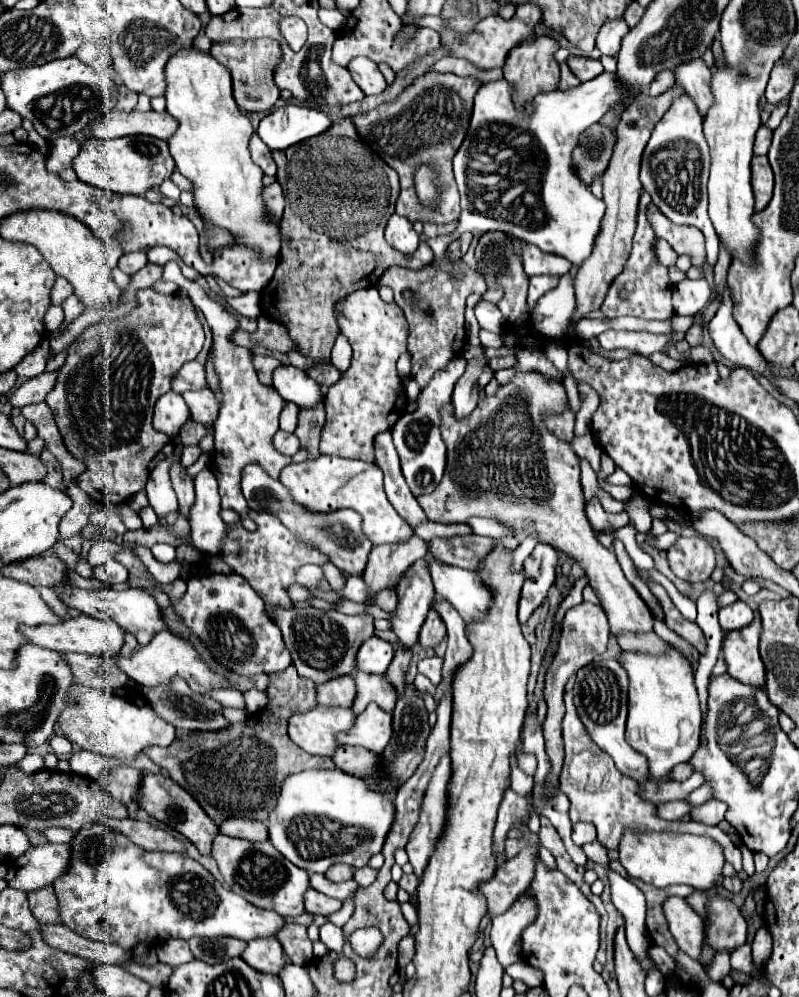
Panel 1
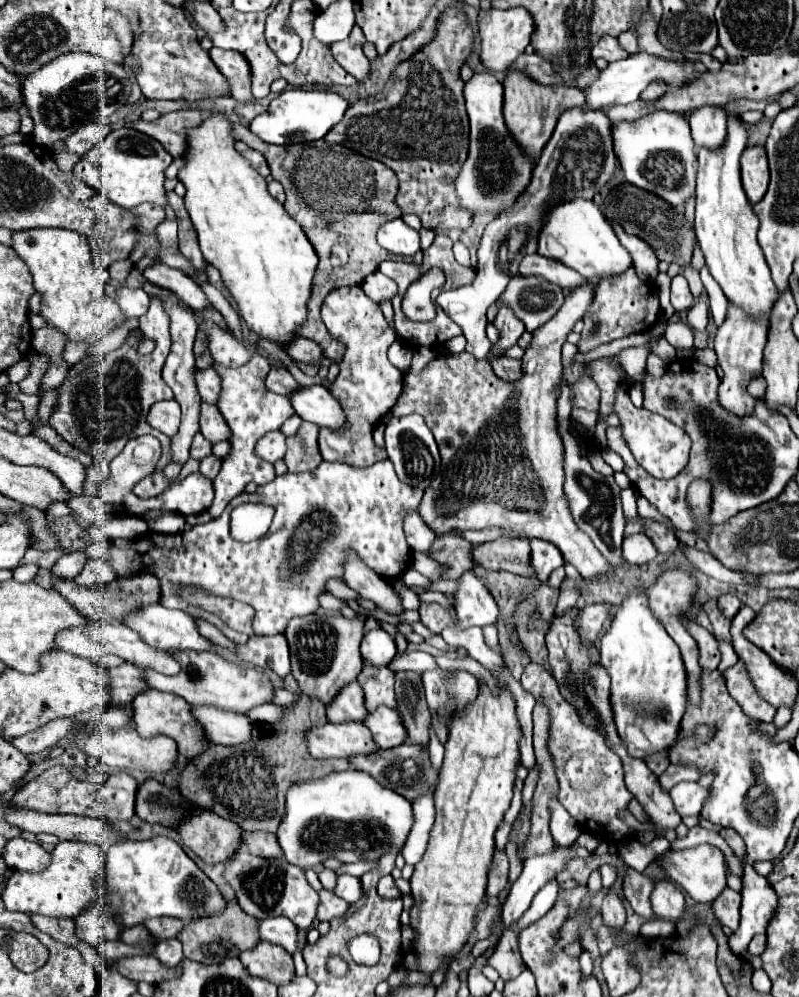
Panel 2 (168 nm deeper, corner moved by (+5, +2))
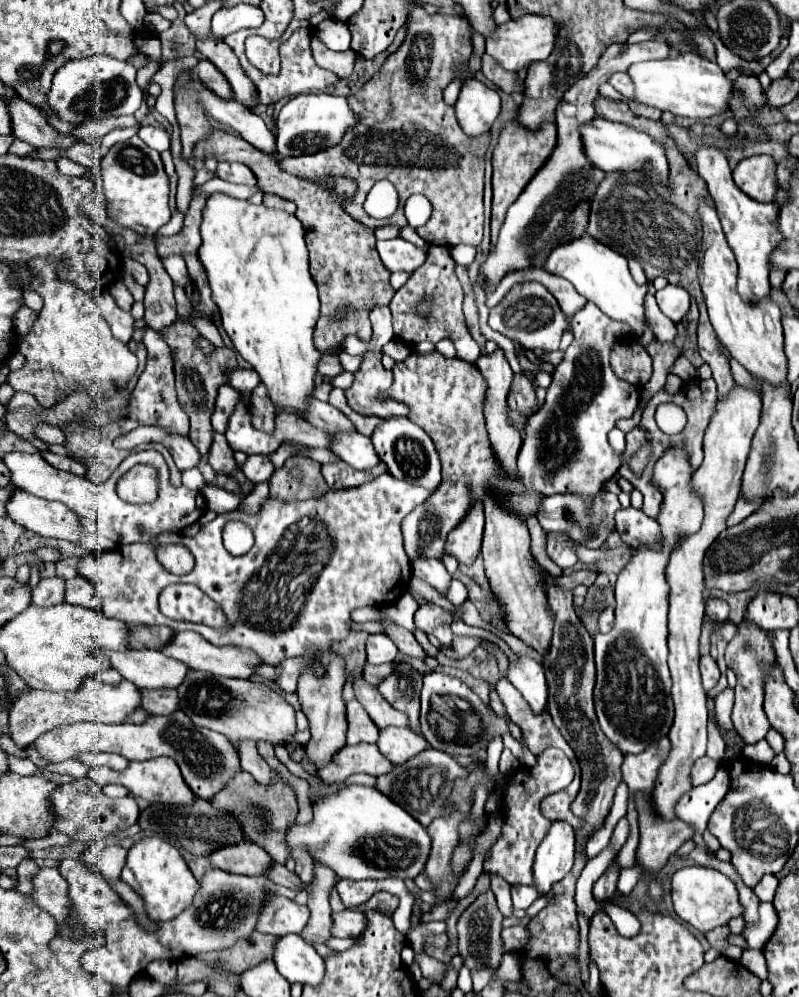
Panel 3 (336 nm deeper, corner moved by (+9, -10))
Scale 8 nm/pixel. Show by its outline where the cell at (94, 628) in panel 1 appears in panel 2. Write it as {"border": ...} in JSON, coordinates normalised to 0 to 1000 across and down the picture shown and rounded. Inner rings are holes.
{"border":[[[113,623],[113,627],[108,627],[108,629],[93,629],[93,631],[83,631],[83,633],[73,635],[70,649],[78,653],[88,653],[93,657],[100,657],[100,659],[110,659],[118,665],[123,665],[128,657],[140,655],[140,657],[148,657],[155,663],[160,663],[175,671],[193,671],[193,673],[205,675],[205,677],[220,677],[225,673],[223,663],[210,653],[188,649],[185,645],[180,645],[175,641],[175,637],[170,633],[165,633],[158,627],[138,627],[130,623],[118,623],[118,625]]]}

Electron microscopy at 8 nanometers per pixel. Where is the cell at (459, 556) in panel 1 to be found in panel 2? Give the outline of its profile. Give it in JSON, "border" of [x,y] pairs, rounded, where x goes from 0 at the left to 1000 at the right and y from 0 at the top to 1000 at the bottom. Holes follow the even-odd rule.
{"border":[[[621,541],[593,549],[593,565],[606,571],[638,573],[651,579],[671,581],[671,573],[663,567],[663,543],[658,541]]]}

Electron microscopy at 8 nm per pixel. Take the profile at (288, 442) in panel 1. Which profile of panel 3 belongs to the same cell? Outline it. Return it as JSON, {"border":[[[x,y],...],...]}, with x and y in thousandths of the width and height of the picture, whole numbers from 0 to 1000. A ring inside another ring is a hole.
{"border":[[[313,456],[308,460],[308,464],[303,466],[303,472],[313,482],[325,484],[325,482],[335,482],[340,478],[343,466],[335,456]]]}

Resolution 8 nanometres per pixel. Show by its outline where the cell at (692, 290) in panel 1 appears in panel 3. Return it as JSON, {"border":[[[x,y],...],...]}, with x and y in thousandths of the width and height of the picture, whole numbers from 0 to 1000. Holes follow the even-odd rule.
{"border":[[[834,286],[829,292],[821,292],[821,302],[826,312],[844,324],[849,324],[864,310],[864,296],[849,286]]]}

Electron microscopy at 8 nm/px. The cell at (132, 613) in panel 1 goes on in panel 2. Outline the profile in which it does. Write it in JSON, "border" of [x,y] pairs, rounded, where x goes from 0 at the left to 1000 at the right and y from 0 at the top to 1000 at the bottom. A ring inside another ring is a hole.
{"border":[[[190,607],[175,611],[175,615],[163,615],[155,625],[168,631],[185,647],[205,653],[265,653],[265,645],[250,637],[243,619],[223,611]]]}

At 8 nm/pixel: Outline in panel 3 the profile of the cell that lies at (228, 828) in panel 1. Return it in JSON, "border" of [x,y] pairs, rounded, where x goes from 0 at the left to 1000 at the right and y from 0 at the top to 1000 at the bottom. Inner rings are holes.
{"border":[[[340,866],[340,870],[335,872],[335,876],[330,876],[330,880],[335,880],[345,888],[355,888],[355,890],[363,890],[363,892],[373,892],[375,890],[373,878],[360,874],[355,868],[348,868],[348,866]]]}

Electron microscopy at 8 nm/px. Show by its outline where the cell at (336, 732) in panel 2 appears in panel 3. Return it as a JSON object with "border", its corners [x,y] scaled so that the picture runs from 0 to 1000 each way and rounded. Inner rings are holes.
{"border":[[[433,747],[418,755],[413,765],[398,771],[398,779],[408,785],[431,783],[441,775],[461,775],[461,777],[481,777],[491,773],[491,765],[473,753],[471,747]]]}

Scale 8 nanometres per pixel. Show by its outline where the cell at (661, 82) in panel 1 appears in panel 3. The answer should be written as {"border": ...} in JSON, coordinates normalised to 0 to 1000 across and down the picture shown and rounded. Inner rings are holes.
{"border":[[[786,101],[786,105],[788,105],[788,109],[791,109],[796,115],[809,117],[809,119],[816,119],[816,121],[826,121],[826,115],[829,115],[826,109],[819,109],[819,107],[804,105],[804,103],[793,103],[793,101]]]}

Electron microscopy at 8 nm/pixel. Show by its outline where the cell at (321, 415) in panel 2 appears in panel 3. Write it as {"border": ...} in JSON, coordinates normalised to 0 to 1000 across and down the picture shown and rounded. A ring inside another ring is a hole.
{"border":[[[416,434],[413,452],[443,470],[466,470],[476,462],[463,438],[451,434]]]}

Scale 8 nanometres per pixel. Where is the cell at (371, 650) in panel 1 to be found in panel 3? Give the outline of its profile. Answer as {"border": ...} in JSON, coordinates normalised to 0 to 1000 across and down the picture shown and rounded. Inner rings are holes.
{"border":[[[481,635],[463,637],[458,641],[458,657],[461,657],[463,667],[478,667],[478,665],[496,663],[498,649]]]}

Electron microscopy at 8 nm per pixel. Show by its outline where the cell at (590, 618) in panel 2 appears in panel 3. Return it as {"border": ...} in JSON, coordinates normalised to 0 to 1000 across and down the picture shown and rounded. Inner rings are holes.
{"border":[[[761,609],[748,619],[748,633],[751,635],[761,635],[766,631],[766,627],[768,627],[768,611]]]}

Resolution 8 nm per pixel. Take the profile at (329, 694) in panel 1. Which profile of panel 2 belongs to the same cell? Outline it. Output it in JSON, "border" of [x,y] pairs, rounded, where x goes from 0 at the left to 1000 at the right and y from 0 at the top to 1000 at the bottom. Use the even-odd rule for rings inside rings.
{"border":[[[443,683],[411,707],[408,711],[411,723],[428,725],[428,723],[456,723],[461,711],[456,709],[456,695],[453,689]]]}

